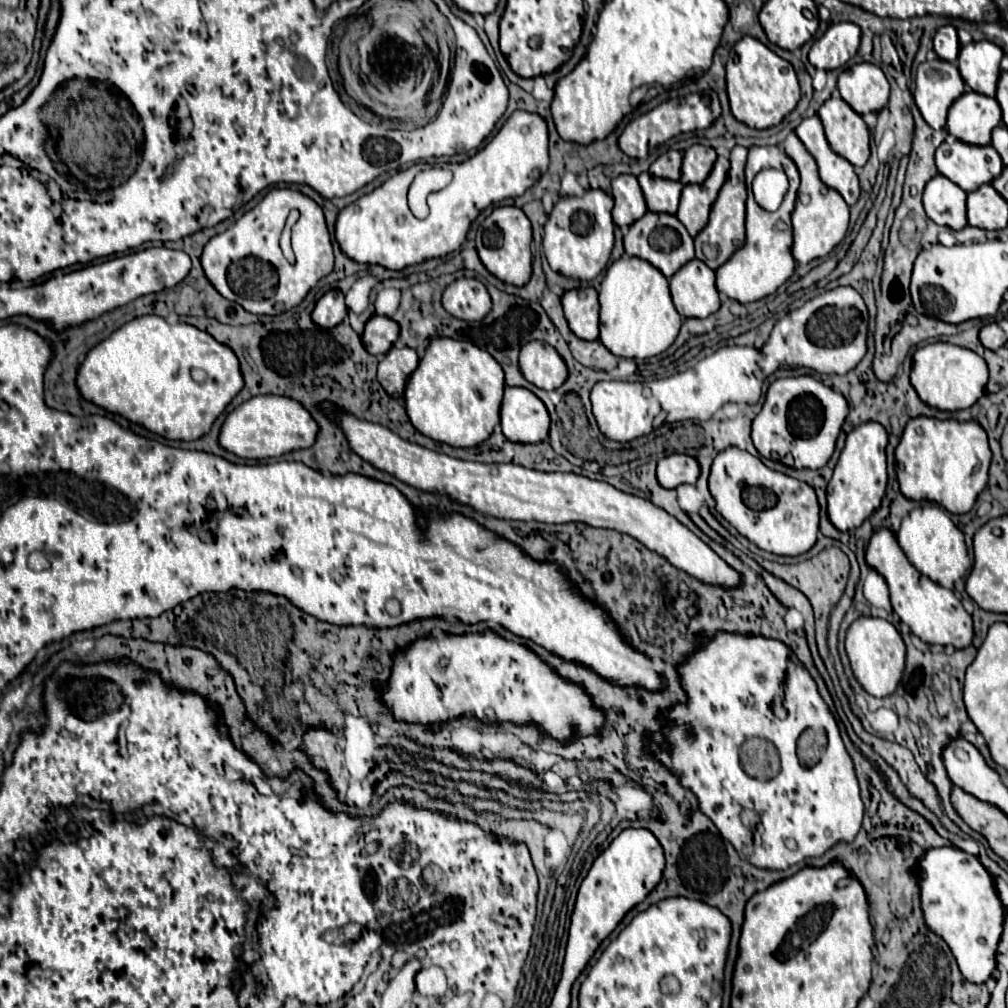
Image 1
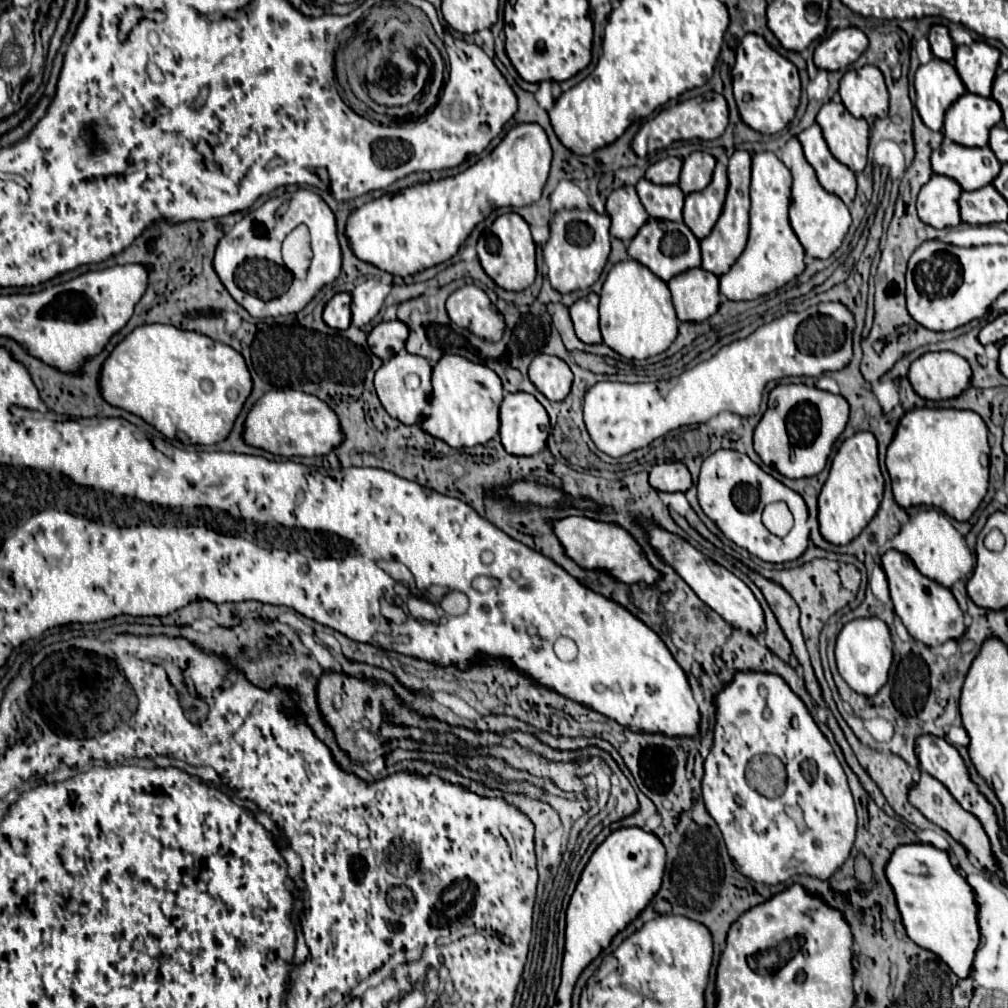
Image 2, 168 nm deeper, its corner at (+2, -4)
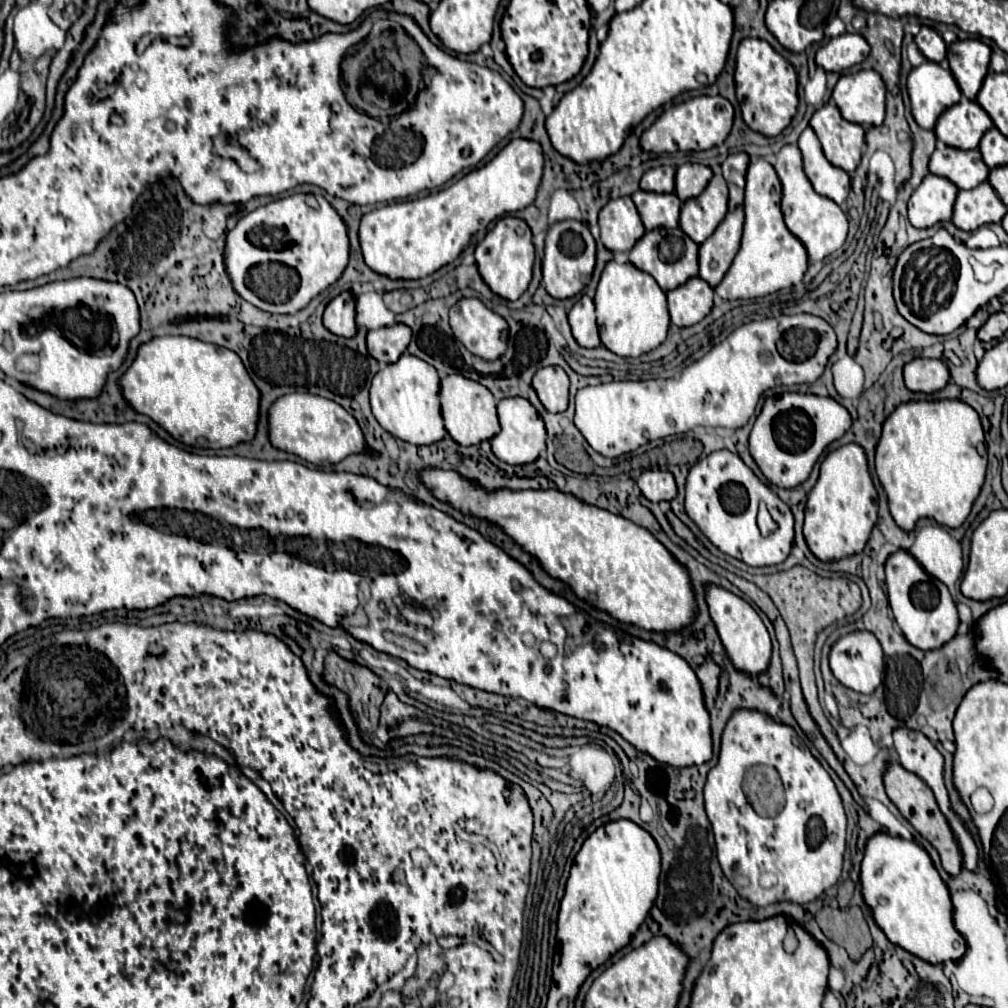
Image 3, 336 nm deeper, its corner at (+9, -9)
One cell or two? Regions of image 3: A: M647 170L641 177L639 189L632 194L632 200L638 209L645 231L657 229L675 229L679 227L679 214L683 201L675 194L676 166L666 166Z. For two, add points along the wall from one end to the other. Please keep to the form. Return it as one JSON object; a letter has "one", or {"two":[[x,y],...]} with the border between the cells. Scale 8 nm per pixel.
{"A":{"two":[[639,189],[657,192],[674,193]]}}

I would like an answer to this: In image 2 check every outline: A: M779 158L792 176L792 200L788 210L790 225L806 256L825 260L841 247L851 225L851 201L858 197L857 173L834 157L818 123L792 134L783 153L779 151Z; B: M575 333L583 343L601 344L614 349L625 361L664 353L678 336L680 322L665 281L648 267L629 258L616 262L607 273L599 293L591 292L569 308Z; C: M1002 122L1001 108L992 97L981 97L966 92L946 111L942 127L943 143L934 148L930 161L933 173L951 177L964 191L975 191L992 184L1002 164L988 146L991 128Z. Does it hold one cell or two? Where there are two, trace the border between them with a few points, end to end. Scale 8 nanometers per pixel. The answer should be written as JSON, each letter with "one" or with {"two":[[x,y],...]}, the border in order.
{"A":{"two":[[795,134],[800,142],[804,157],[813,169],[818,182],[850,207]]},"B":{"two":[[599,293],[597,311],[599,314],[599,332],[603,342]]},"C":{"two":[[945,138],[947,137],[967,147],[987,146]]}}

